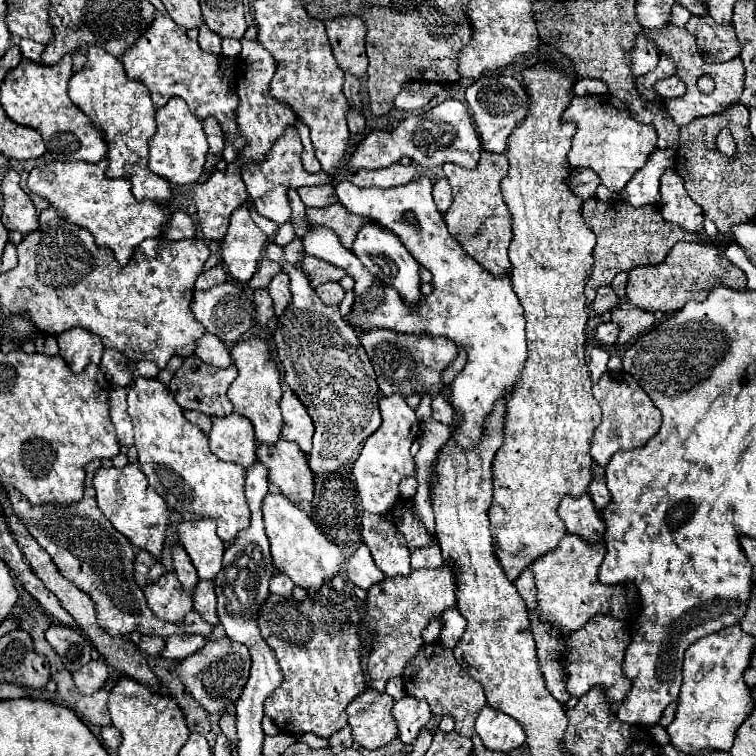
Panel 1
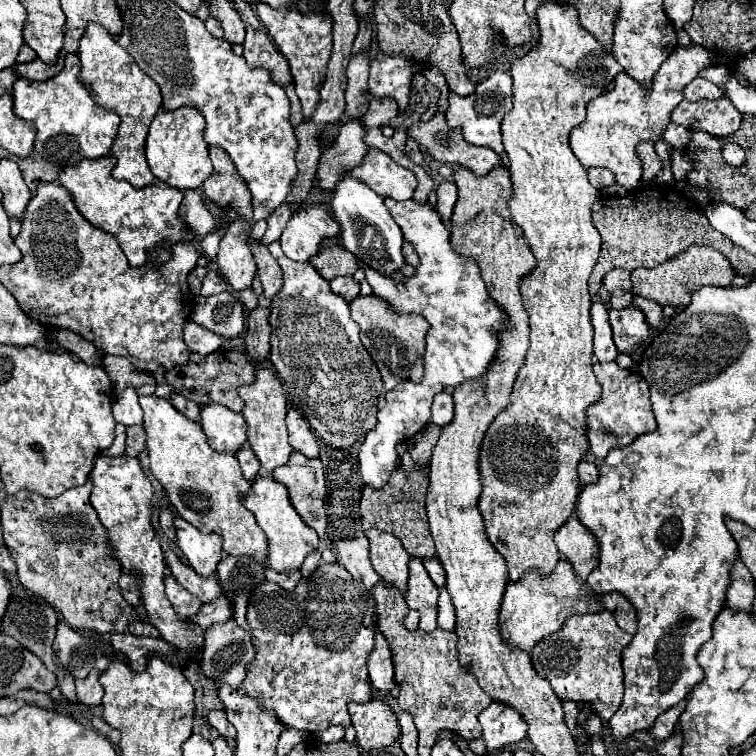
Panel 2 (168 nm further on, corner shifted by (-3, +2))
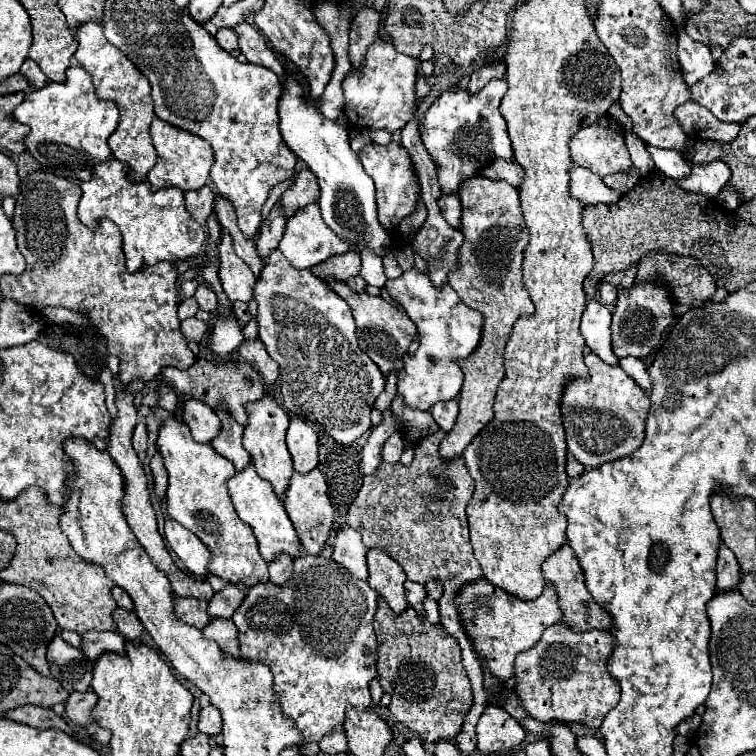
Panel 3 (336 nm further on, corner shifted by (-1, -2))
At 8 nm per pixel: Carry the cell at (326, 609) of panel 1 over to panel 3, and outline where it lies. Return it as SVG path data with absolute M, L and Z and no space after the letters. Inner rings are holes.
M323 556L295 558L293 576L283 586L259 582L247 590L241 608L233 614L239 630L241 656L247 660L263 660L273 672L275 692L281 700L285 716L295 720L307 742L319 742L337 724L343 724L347 706L367 710L371 704L369 682L377 676L377 640L373 632L373 616L379 594L365 582L351 576L343 566Z

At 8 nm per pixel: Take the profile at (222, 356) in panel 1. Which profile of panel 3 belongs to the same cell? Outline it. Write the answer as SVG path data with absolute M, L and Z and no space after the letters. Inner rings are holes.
M187 318L181 322L181 332L185 338L191 338L195 342L201 342L203 336L207 334L207 324L197 320L197 318Z

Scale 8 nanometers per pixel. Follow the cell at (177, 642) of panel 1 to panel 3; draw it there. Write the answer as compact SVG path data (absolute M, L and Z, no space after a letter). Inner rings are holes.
M87 630L81 634L81 650L89 660L97 660L103 652L115 652L123 654L125 638L117 632L97 632L97 630Z

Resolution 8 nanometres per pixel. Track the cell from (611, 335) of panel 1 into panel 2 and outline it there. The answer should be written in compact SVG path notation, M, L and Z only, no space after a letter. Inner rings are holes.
M637 308L609 310L609 324L613 328L615 346L623 354L631 354L649 334L649 324Z

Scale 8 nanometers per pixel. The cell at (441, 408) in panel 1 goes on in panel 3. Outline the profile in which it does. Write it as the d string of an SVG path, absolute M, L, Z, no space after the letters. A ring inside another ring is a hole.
M449 400L449 402L437 402L435 406L431 406L431 414L435 418L435 422L439 424L439 428L443 432L449 432L457 420L457 412L459 412L459 402L457 400Z

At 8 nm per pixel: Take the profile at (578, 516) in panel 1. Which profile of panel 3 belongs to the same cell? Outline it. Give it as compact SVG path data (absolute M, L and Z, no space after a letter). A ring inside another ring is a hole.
M565 544L561 546L553 556L549 556L543 562L543 578L547 584L551 584L559 596L559 606L561 606L561 622L567 624L573 632L587 632L587 630L609 630L611 628L611 618L607 616L607 612L595 604L595 600L591 598L591 594L585 588L585 578L581 572L581 566L577 562L577 558L573 556L571 548Z

